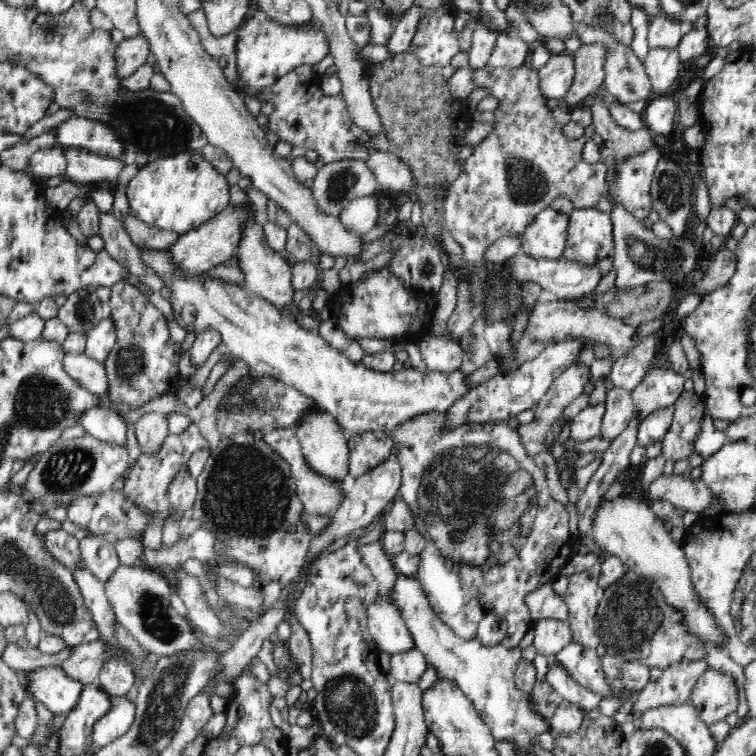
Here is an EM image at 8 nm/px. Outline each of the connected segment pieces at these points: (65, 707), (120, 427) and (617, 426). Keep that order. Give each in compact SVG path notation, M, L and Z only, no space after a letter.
M40 667L24 671L25 688L53 714L67 714L78 702L84 684L70 678L62 667Z
M96 407L79 416L79 424L88 435L104 442L126 445L126 423L116 411Z
M613 387L606 393L605 413L601 424L601 436L613 441L620 436L626 426L630 424L635 414L631 391L620 387Z

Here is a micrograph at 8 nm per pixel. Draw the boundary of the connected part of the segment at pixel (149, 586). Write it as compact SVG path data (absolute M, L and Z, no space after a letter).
M120 564L103 583L109 605L114 609L118 623L137 640L139 646L155 658L172 656L188 649L214 649L203 645L193 634L190 625L170 606L171 585L159 571Z

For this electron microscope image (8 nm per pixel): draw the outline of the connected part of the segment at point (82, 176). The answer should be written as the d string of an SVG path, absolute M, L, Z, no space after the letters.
M65 148L68 178L72 182L92 183L108 180L114 182L125 163L121 159L112 159L90 153L84 148Z

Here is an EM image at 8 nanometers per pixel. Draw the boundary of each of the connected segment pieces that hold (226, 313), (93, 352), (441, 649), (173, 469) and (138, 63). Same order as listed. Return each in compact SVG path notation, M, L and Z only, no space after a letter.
M162 249L140 250L141 259L164 281L172 293L170 304L175 321L186 332L204 332L213 328L220 333L221 342L227 345L227 352L235 359L242 359L250 365L254 373L266 372L280 382L295 388L300 394L315 400L320 409L328 411L336 423L340 425L346 438L368 431L385 431L390 435L399 424L430 411L446 412L460 396L471 390L466 374L461 371L441 373L428 370L426 373L417 369L403 368L401 371L380 372L366 368L362 362L348 360L344 352L333 348L325 341L317 330L303 328L295 321L295 317L276 308L270 301L250 292L243 284L226 283L217 278L208 278L208 273L184 275L178 267L168 263L168 255Z
M110 317L103 318L86 334L85 353L94 360L104 363L112 347L116 344L117 334Z
M397 573L389 600L400 612L418 649L437 670L437 676L454 680L459 689L472 701L480 718L488 725L496 741L508 740L524 750L541 734L549 732L548 720L530 707L531 693L522 692L514 680L517 664L522 658L521 649L504 648L504 645L483 645L477 639L460 639L432 610L421 582L416 577Z
M191 421L186 432L168 434L158 452L154 452L154 454L143 454L142 452L131 468L122 492L126 500L129 500L134 507L140 508L146 516L149 516L149 528L145 529L145 536L141 540L144 549L158 551L162 546L162 528L171 507L168 501L168 488L171 487L172 480L176 480L176 476L180 476L180 471L188 470L187 462L191 454L196 450L206 448L209 448L209 442L202 436L194 422Z
M144 34L120 42L116 48L116 63L119 66L120 78L126 79L134 74L147 62L150 53L150 44Z

